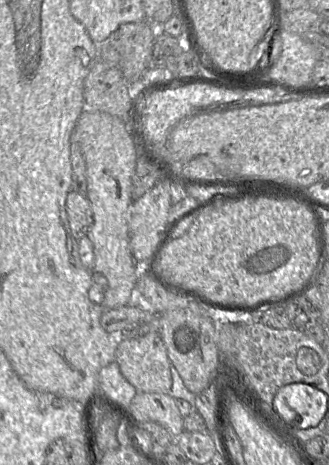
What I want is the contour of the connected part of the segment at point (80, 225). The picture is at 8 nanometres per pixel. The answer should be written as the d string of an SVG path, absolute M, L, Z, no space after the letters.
M70 191L65 203L70 232L78 241L87 235L93 223L93 212L89 199L76 191Z

